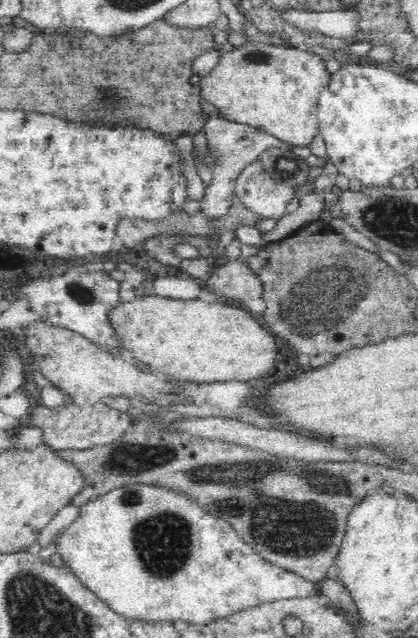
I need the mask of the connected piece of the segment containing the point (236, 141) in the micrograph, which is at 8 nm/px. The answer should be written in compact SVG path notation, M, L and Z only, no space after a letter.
M216 113L208 114L204 130L208 141L208 147L213 150L213 156L217 158L217 161L215 161L215 169L213 169L212 184L210 185L210 188L205 189L205 201L201 203L201 209L211 216L222 216L225 212L229 211L229 208L233 204L233 197L236 195L236 184L241 170L245 169L247 165L259 158L261 153L265 153L265 151L269 151L269 149L273 149L273 147L276 147L277 149L289 149L290 143L285 143L268 133L257 131L254 127L249 127L247 124L227 121Z

